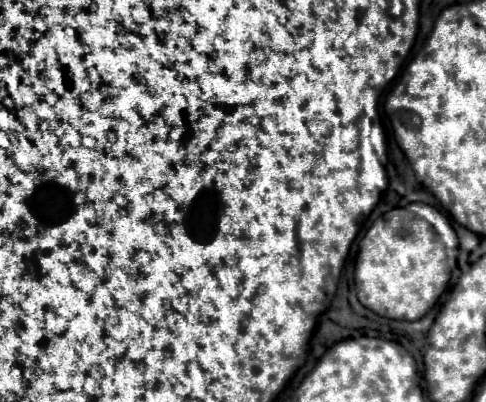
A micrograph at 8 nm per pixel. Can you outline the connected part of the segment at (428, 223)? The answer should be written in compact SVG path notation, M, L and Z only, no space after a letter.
M424 202L394 208L380 216L360 240L354 272L358 300L386 318L420 320L448 289L457 256L457 234L440 210Z

